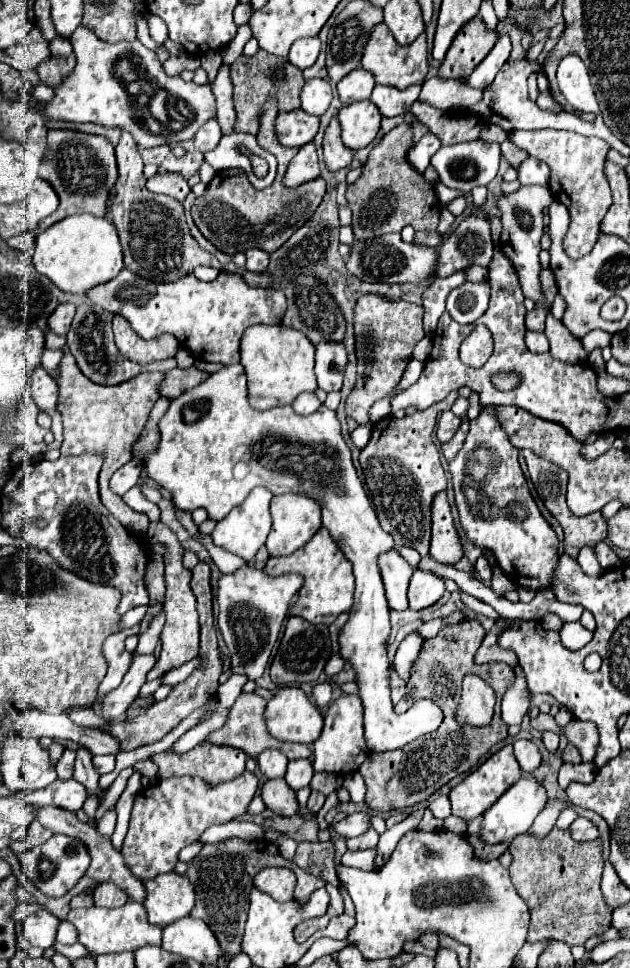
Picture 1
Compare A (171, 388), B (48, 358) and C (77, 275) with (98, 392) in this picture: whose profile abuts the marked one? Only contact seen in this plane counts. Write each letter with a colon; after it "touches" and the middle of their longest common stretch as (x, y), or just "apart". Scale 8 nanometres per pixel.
A: touches (159, 385)
B: touches (58, 366)
C: apart

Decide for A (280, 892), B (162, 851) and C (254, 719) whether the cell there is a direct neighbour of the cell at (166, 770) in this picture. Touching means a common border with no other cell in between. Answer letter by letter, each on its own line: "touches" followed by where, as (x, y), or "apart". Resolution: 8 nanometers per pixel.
A: apart
B: touches (202, 778)
C: touches (228, 745)

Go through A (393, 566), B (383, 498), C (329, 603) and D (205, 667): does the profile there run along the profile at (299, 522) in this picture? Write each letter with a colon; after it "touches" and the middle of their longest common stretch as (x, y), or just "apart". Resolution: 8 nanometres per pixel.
A: apart
B: apart
C: touches (298, 548)
D: apart

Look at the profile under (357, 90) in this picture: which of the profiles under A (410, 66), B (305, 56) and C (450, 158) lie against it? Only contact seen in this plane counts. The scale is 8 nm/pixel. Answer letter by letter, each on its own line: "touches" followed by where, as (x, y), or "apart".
A: touches (370, 73)
B: apart
C: apart

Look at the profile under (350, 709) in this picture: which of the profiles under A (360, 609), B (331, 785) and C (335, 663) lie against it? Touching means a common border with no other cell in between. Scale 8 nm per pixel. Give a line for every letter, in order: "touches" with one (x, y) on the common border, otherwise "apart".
A: touches (363, 724)
B: touches (329, 772)
C: apart

